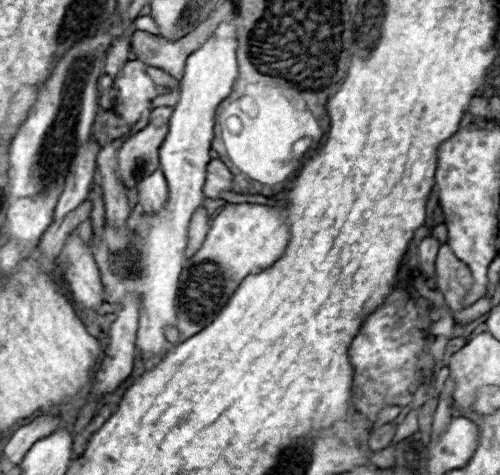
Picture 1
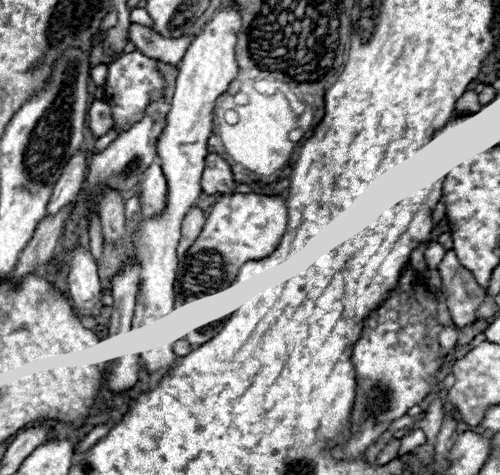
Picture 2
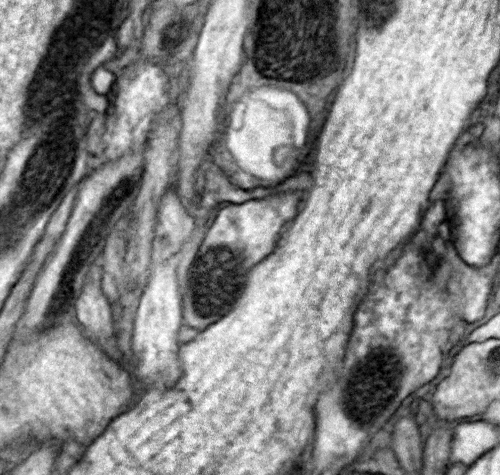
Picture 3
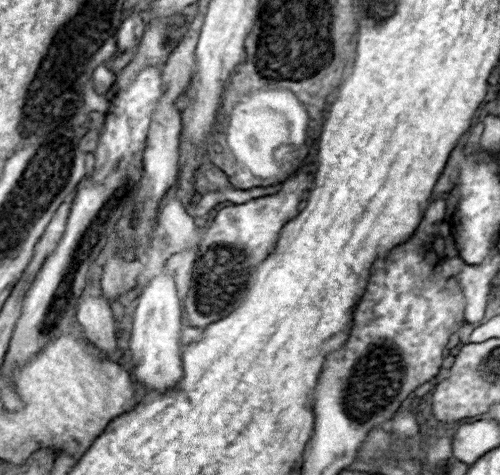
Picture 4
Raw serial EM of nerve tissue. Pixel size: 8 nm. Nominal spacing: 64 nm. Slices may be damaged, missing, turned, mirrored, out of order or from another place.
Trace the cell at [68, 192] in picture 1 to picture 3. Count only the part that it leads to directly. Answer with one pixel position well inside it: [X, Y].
[57, 223]

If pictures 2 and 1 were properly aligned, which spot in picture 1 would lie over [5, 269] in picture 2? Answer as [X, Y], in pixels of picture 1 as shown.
[9, 276]

